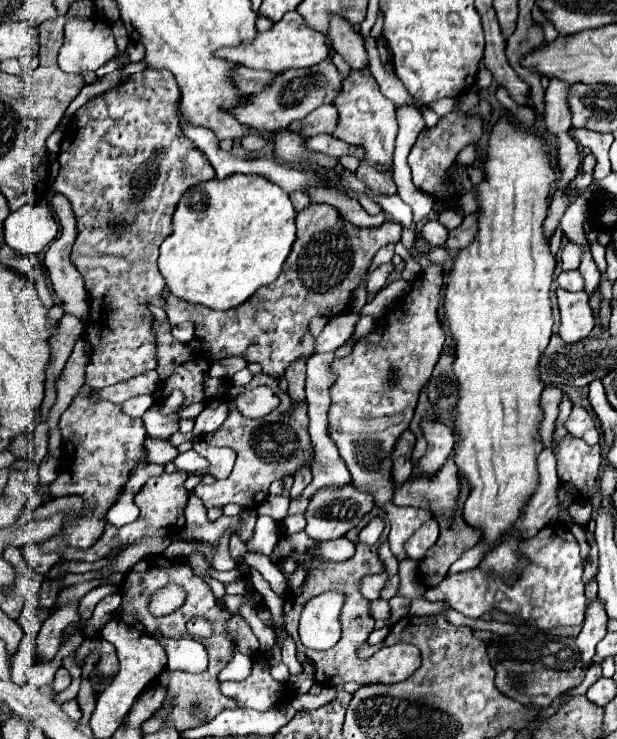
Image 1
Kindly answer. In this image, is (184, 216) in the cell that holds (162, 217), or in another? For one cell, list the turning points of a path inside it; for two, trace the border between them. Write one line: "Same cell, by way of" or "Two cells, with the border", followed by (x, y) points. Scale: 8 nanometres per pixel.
Two cells, with the border (159, 257), (159, 247), (172, 233), (173, 215), (181, 197), (192, 186), (204, 182)

